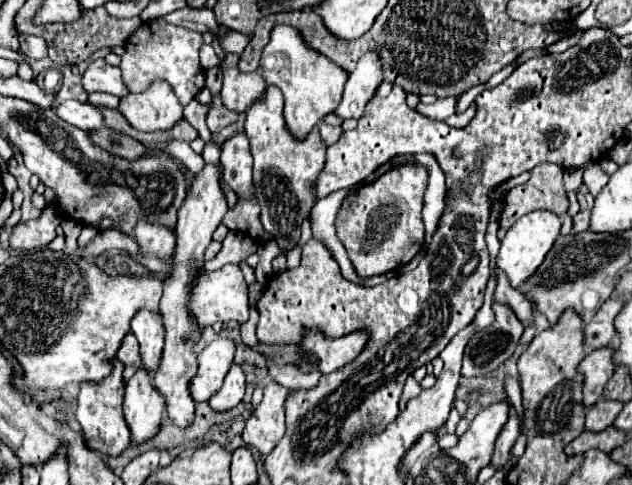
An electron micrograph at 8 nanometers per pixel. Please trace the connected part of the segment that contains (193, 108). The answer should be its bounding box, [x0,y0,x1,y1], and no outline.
[184,98,212,143]

